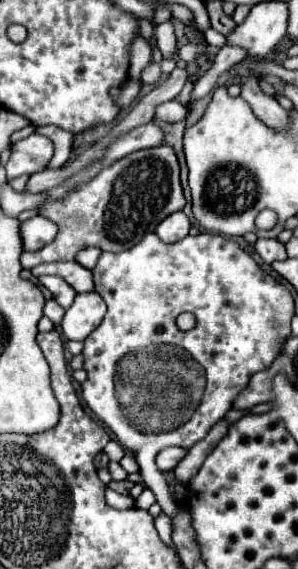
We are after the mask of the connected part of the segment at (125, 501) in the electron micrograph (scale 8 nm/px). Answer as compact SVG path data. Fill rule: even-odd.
M106 486L106 500L110 502L110 506L120 508L120 510L126 510L126 508L132 508L132 506L134 506L134 498L130 498L130 496L122 496L122 494L114 492L114 490L108 488L108 486Z

